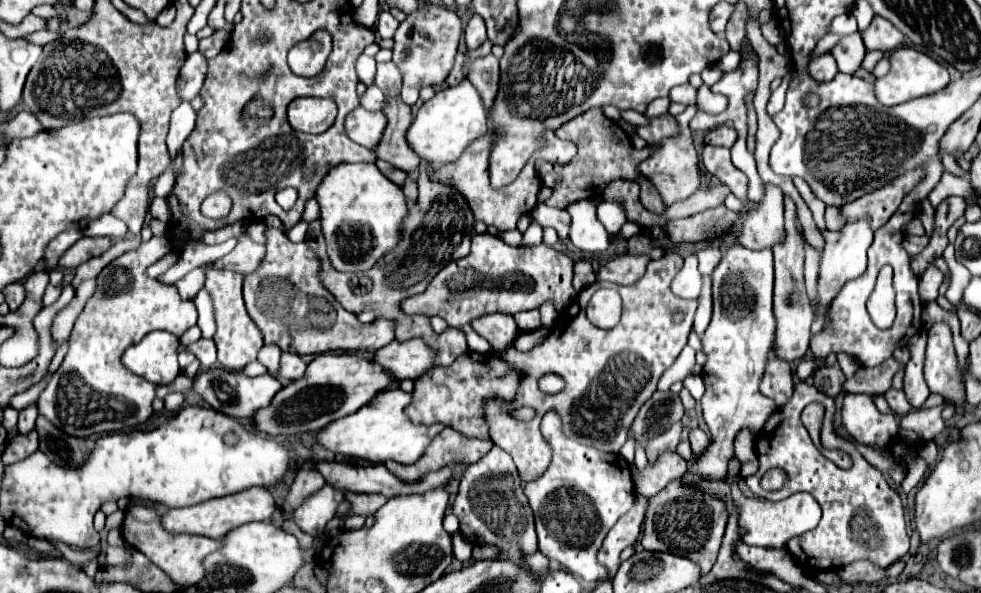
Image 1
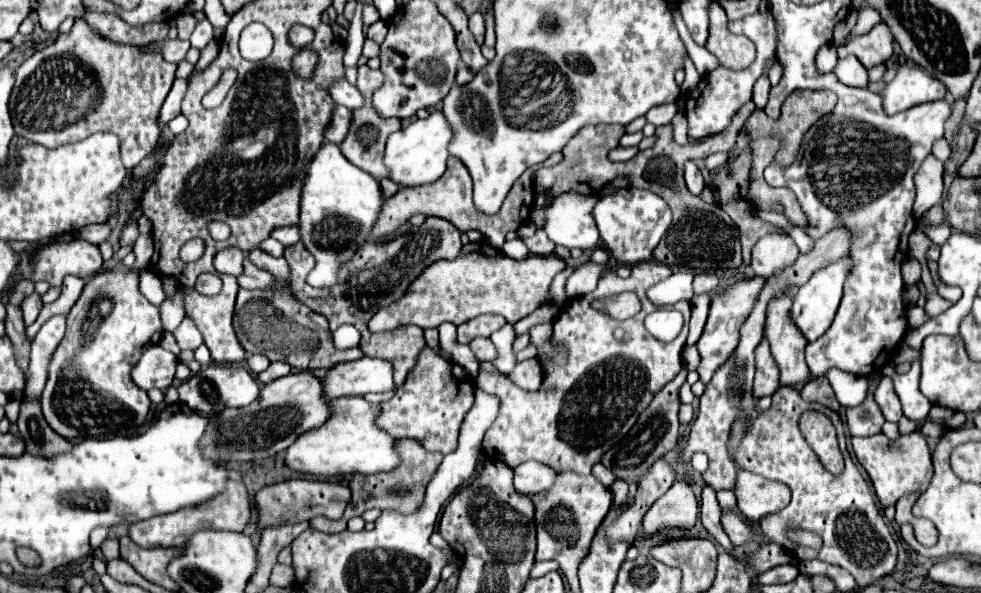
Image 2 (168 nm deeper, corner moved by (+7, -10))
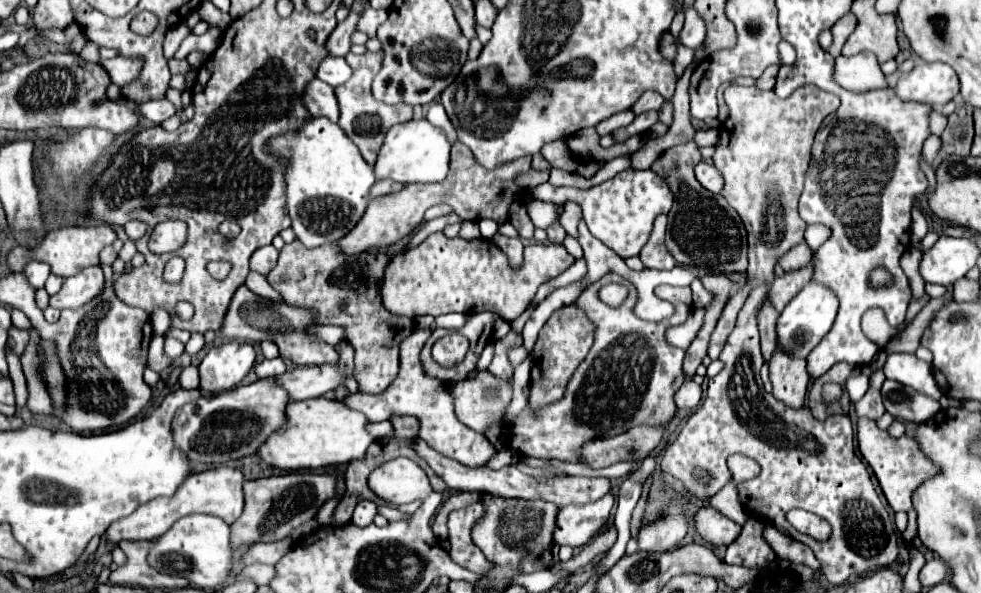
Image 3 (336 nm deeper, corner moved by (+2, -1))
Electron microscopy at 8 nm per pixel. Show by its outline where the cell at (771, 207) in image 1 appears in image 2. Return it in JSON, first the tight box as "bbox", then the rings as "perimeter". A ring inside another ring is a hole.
{"bbox":[750,233,798,277],"perimeter":[[[768,233],[752,247],[750,267],[760,277],[772,277],[776,271],[792,265],[798,259],[798,247],[784,233]]]}

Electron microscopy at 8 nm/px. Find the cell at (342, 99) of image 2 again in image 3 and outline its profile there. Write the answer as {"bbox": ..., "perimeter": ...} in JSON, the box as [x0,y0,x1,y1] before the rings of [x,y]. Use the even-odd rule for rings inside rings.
{"bbox":[315,56,351,86],"perimeter":[[[327,56],[321,60],[315,78],[321,78],[323,82],[327,82],[329,86],[341,86],[351,78],[351,68],[347,66],[345,58],[337,58],[337,56]]]}

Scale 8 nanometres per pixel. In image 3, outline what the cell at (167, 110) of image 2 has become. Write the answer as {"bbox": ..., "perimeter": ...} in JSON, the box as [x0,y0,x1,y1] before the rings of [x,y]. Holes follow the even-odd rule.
{"bbox":[137,98,175,124],"perimeter":[[[165,98],[165,100],[153,100],[145,104],[137,104],[137,114],[141,118],[147,118],[153,124],[161,124],[163,120],[171,118],[175,114],[175,106]]]}

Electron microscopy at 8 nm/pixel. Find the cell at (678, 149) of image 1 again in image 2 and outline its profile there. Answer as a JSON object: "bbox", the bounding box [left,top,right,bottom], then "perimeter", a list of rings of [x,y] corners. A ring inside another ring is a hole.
{"bbox":[684,161,704,195],"perimeter":[[[692,161],[684,163],[684,181],[686,181],[686,187],[688,187],[688,191],[692,195],[700,195],[702,193],[702,189],[704,189],[704,177],[702,177],[700,169]]]}

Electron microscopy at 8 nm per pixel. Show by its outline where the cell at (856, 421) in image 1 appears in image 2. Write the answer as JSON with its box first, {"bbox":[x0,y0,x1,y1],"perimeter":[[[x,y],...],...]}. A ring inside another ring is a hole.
{"bbox":[846,397,884,437],"perimeter":[[[868,397],[858,407],[846,409],[846,419],[848,419],[848,431],[850,431],[850,435],[872,437],[872,435],[882,433],[884,415],[882,415],[880,407],[876,405],[874,397]]]}

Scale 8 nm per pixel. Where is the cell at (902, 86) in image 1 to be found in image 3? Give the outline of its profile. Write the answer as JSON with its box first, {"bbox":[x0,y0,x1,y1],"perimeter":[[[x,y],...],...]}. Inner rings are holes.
{"bbox":[895,62,959,108],"perimeter":[[[919,62],[899,80],[895,94],[901,100],[913,100],[941,108],[959,94],[959,78],[949,64]]]}

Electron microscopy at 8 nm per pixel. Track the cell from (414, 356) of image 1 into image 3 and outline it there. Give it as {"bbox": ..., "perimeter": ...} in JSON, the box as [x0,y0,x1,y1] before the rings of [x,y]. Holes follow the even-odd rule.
{"bbox":[273,364,343,402],"perimeter":[[[329,364],[327,366],[297,366],[273,378],[289,394],[289,402],[317,398],[333,390],[335,386],[343,384],[337,364],[333,366]]]}

